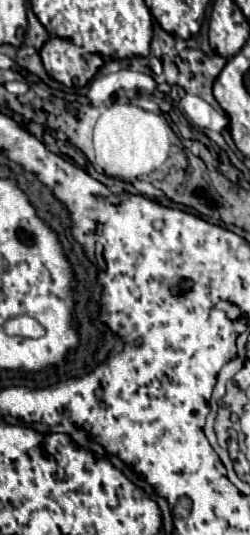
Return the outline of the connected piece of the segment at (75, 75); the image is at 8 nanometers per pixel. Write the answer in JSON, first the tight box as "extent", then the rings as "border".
{"extent":[40,37,102,87],"border":[[[50,37],[40,49],[40,57],[46,73],[66,87],[88,85],[102,67],[100,55],[86,53],[68,39],[60,37]]]}

